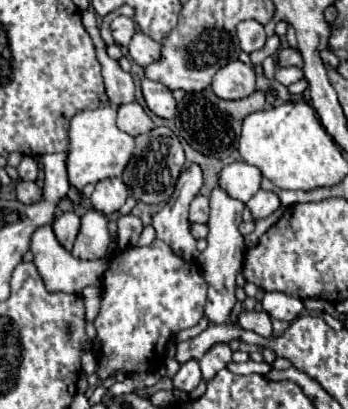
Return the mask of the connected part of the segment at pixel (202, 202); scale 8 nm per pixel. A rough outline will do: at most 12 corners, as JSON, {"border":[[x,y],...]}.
{"border":[[208,197],[190,203],[190,223],[208,223]]}

